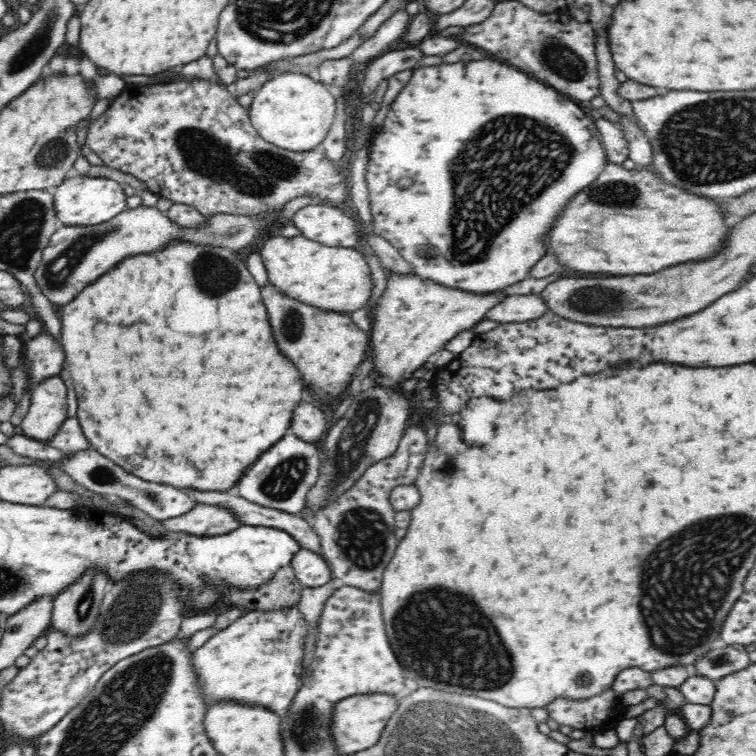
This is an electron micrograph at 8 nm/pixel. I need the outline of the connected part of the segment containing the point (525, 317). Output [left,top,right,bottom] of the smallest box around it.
[485,295,548,324]

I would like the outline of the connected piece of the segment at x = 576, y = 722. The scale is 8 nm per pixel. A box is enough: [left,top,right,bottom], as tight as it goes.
[545,689,624,733]

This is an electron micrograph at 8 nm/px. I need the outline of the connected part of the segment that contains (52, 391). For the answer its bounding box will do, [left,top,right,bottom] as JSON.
[20,375,68,442]

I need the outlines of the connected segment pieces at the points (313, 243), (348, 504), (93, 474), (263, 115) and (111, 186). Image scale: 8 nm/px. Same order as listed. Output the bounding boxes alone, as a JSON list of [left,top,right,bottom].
[[259,234,372,313],[310,426,426,592],[56,449,197,522],[248,73,336,152],[53,175,127,226]]

